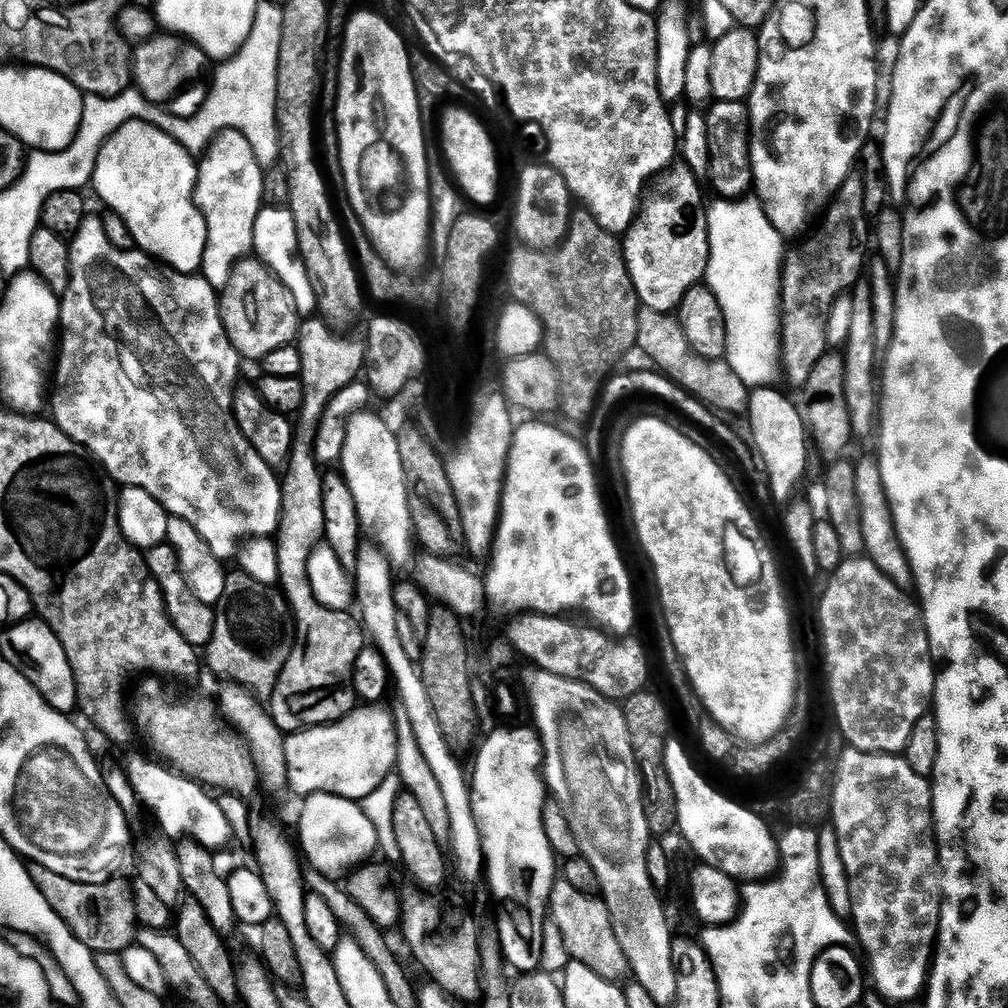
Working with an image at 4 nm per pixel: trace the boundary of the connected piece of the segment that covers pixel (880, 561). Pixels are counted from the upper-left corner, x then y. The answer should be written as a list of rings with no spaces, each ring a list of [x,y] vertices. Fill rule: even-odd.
[[[875,459],[864,460],[861,464],[857,463],[855,469],[856,489],[858,490],[860,517],[862,518],[862,534],[866,537],[867,559],[872,560],[874,566],[878,566],[878,570],[882,570],[882,574],[886,574],[886,578],[890,578],[890,582],[894,582],[894,586],[898,586],[904,592],[911,593],[916,586],[914,570],[910,566],[910,558],[906,554],[906,550],[898,538],[898,530],[896,529],[894,518],[892,517],[892,507],[888,501],[888,495],[886,494],[886,486],[882,480],[882,470],[880,469],[880,465]]]

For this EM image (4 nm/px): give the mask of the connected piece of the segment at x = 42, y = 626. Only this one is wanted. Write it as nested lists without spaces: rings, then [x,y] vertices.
[[[33,618],[23,624],[11,625],[7,632],[6,655],[8,659],[23,672],[25,678],[36,687],[36,690],[44,695],[44,701],[55,712],[65,714],[72,714],[74,710],[76,712],[80,703],[76,675],[70,666],[70,658],[66,656],[66,650],[60,639],[54,634],[52,627]]]

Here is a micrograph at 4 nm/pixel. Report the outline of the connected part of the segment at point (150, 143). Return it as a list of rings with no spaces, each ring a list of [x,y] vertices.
[[[131,120],[100,147],[94,189],[105,204],[103,207],[117,212],[126,226],[130,226],[130,234],[134,234],[139,251],[147,252],[173,272],[196,274],[204,267],[204,251],[208,246],[206,218],[196,205],[197,179],[198,164],[193,153],[186,151],[163,128],[155,128],[144,120]]]

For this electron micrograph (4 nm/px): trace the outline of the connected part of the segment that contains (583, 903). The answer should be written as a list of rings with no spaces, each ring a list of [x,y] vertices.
[[[563,878],[557,879],[552,891],[550,920],[555,931],[556,928],[560,931],[560,936],[564,939],[564,944],[575,963],[590,966],[594,974],[613,982],[623,981],[623,976],[629,975],[628,959],[616,933],[612,911],[608,909],[603,899],[582,890],[574,890],[570,882]]]

